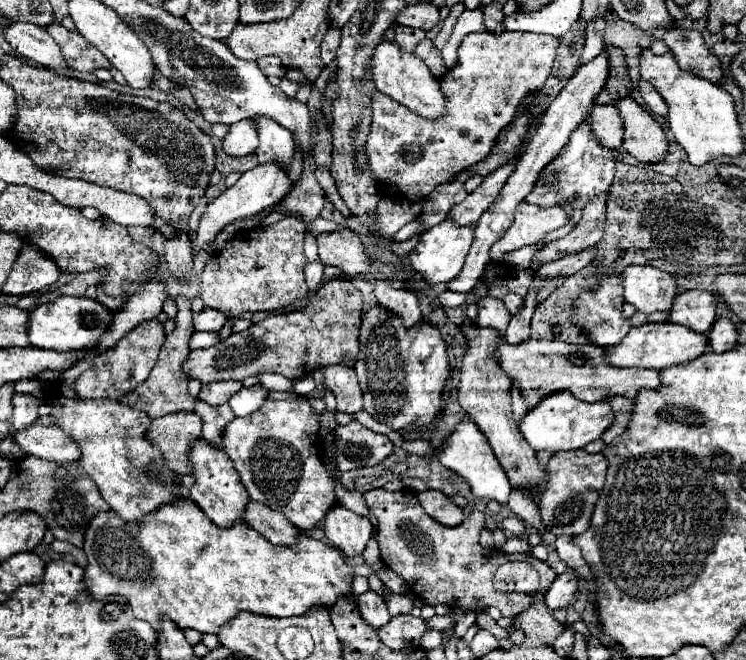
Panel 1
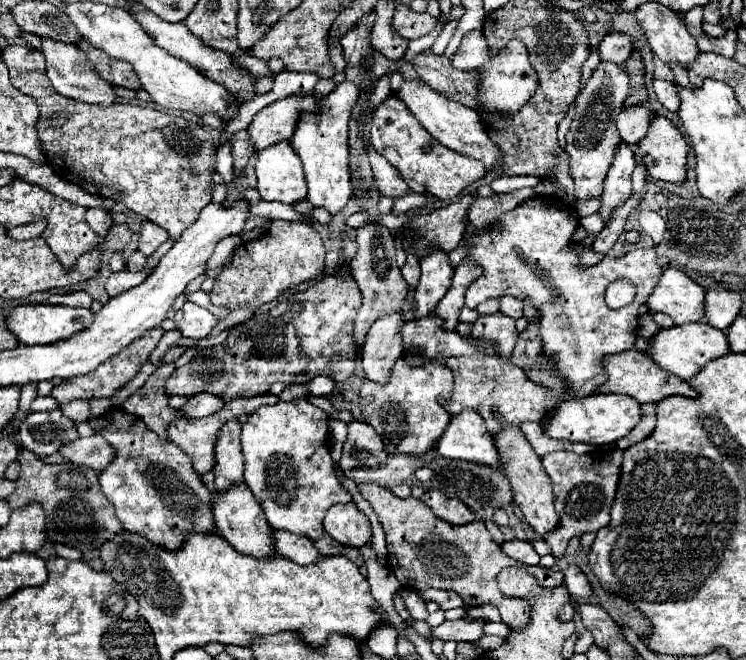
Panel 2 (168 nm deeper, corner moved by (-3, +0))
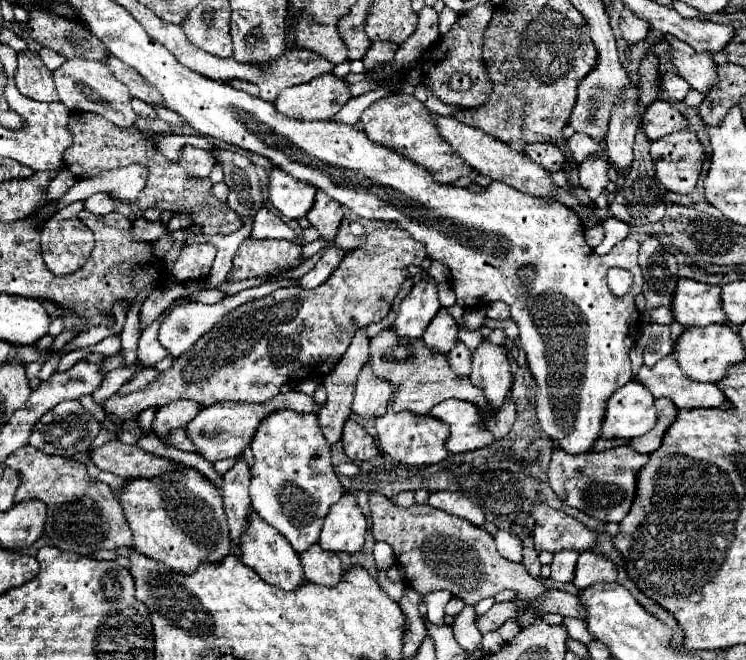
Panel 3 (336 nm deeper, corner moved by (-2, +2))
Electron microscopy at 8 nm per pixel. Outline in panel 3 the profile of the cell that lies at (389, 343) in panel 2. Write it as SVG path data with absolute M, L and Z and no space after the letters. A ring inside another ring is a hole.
M366 362L356 382L352 410L364 418L380 416L388 408L390 394L392 394L392 384L388 384L388 380L378 380L378 376L372 376L372 364Z

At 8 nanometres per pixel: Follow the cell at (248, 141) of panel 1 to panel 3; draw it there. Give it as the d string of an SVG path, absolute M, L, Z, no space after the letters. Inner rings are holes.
M324 74L310 82L286 88L274 108L294 120L330 120L352 98L344 78Z

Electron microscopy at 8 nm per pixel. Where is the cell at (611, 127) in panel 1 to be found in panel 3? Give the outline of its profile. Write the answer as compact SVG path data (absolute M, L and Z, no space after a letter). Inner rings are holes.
M656 100L644 110L640 118L640 126L650 140L658 140L670 132L688 128L688 122L670 102Z

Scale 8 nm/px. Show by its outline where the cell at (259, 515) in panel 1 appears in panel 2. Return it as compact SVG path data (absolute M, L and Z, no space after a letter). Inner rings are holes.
M273 532L273 536L275 536L277 554L297 562L299 566L315 564L321 558L319 550L315 548L313 540L309 540L309 538L301 538L301 536L289 534L289 532Z

